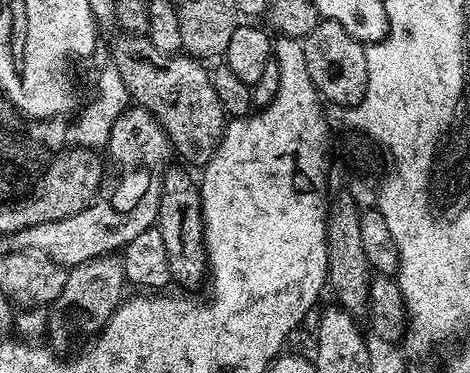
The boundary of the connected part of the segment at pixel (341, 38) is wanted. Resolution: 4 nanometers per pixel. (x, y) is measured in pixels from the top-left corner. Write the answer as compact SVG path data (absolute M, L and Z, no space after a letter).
M321 19L320 23L314 26L314 30L310 30L310 34L303 37L302 43L306 54L306 68L310 70L316 91L329 105L341 104L348 110L364 103L368 85L365 45L346 34L346 29L338 26L338 22L325 19Z

